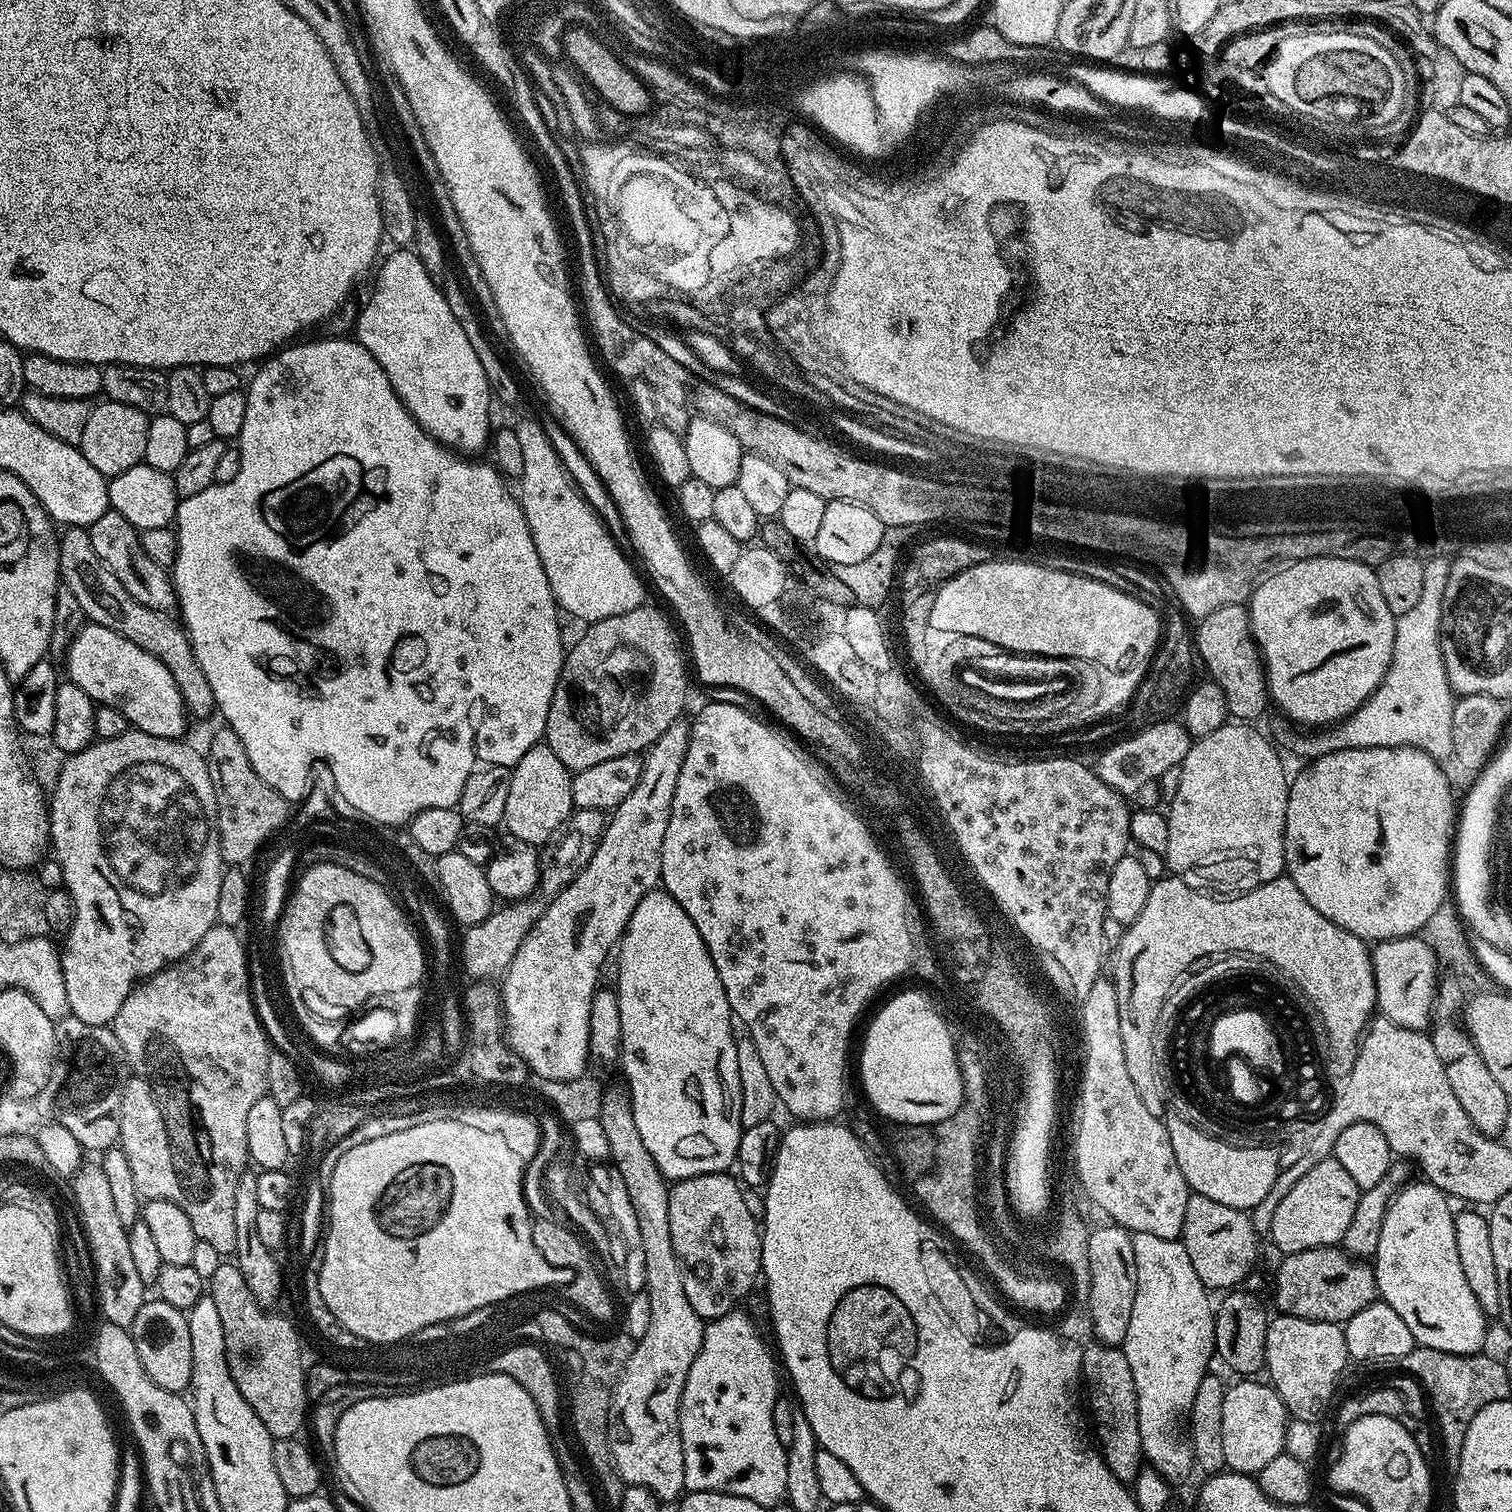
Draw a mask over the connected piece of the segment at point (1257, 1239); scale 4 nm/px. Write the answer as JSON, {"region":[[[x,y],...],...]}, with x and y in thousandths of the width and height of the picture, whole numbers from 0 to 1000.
{"region":[[[788,790],[784,795],[780,820],[784,824],[784,829],[787,829],[787,835],[790,835],[790,840],[792,845],[795,845],[797,852],[815,853],[822,850],[820,849],[827,843],[833,831],[835,817],[830,815],[823,800],[808,798],[808,795],[803,795],[803,792]]]}

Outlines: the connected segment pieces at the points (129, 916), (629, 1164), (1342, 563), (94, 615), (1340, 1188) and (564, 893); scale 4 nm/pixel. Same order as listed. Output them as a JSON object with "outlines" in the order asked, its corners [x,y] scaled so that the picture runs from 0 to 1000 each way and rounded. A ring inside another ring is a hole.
{"outlines":[[[[85,483],[83,485],[78,485],[78,488],[63,489],[59,495],[54,497],[48,497],[42,503],[36,521],[33,524],[33,552],[34,552],[34,563],[36,568],[41,573],[42,587],[49,594],[49,610],[42,620],[40,638],[42,642],[44,649],[44,660],[46,660],[46,670],[50,674],[57,676],[60,679],[73,678],[78,671],[81,663],[93,648],[97,648],[103,643],[106,643],[112,638],[118,637],[121,632],[126,631],[131,623],[136,618],[136,615],[144,613],[144,589],[147,586],[147,581],[149,572],[146,564],[146,552],[142,546],[143,526],[139,515],[137,502],[132,500],[122,492],[121,489],[113,489],[104,488],[102,485],[97,485]]],[[[403,720],[397,730],[396,739],[403,756],[401,767],[404,772],[407,772],[409,776],[411,776],[411,782],[414,782],[414,790],[417,790],[417,798],[419,798],[419,803],[422,806],[422,814],[425,815],[425,829],[427,829],[426,854],[430,858],[430,877],[427,879],[427,882],[425,882],[425,885],[421,887],[421,892],[417,896],[409,914],[409,923],[407,925],[407,940],[404,943],[403,951],[405,967],[413,982],[425,983],[433,987],[434,991],[437,993],[447,993],[453,986],[452,962],[450,950],[451,919],[454,917],[454,909],[456,909],[456,903],[459,903],[459,898],[462,898],[466,874],[463,872],[459,864],[456,864],[456,858],[454,858],[454,851],[451,851],[451,840],[446,829],[446,821],[443,821],[442,781],[440,780],[435,774],[433,766],[430,766],[430,761],[427,761],[425,755],[425,750],[422,750],[422,744],[420,743],[418,736],[418,728],[415,722]]],[[[867,366],[863,370],[861,370],[861,369],[856,370],[855,374],[849,378],[849,380],[844,381],[843,383],[839,384],[835,389],[833,389],[830,397],[825,400],[825,403],[828,412],[828,421],[831,423],[831,429],[835,432],[836,448],[839,450],[839,459],[841,465],[843,468],[845,466],[847,468],[846,470],[855,479],[862,480],[865,483],[872,483],[882,479],[886,479],[887,476],[891,476],[911,456],[912,452],[914,452],[916,446],[917,446],[917,442],[921,438],[924,407],[919,403],[919,401],[917,401],[917,396],[914,396],[914,390],[911,388],[910,376],[906,373],[901,373],[901,371],[873,368],[871,366]]],[[[43,349],[38,354],[40,383],[52,396],[56,408],[60,412],[70,414],[81,419],[81,422],[86,422],[89,427],[94,427],[94,430],[102,433],[102,435],[104,435],[104,438],[107,438],[107,440],[110,440],[110,443],[115,446],[115,451],[118,451],[118,456],[124,468],[125,474],[130,475],[142,472],[144,468],[142,464],[142,456],[139,456],[139,451],[136,451],[136,446],[134,446],[134,440],[131,440],[131,435],[127,429],[127,425],[124,424],[124,418],[118,412],[114,411],[113,407],[103,405],[83,392],[83,388],[81,388],[67,369],[62,365],[58,351],[58,349]]],[[[882,766],[872,769],[869,774],[861,776],[861,780],[854,785],[853,790],[846,796],[843,802],[840,820],[844,822],[847,829],[886,823],[896,806],[896,800],[898,800],[900,788],[888,769]]],[[[446,478],[428,495],[423,507],[422,519],[417,525],[414,525],[414,528],[411,528],[408,534],[404,535],[390,570],[388,570],[386,575],[360,597],[360,603],[356,610],[353,610],[351,618],[345,620],[343,631],[340,631],[337,639],[333,644],[333,675],[336,691],[347,702],[350,710],[358,715],[383,715],[387,711],[386,706],[390,704],[390,665],[396,653],[394,647],[397,646],[397,637],[402,632],[404,633],[409,625],[417,604],[419,604],[419,599],[422,599],[424,594],[437,585],[438,554],[440,554],[440,546],[443,546],[446,520],[448,520],[448,512],[451,512],[451,501],[454,501],[456,483],[454,478]]]]}

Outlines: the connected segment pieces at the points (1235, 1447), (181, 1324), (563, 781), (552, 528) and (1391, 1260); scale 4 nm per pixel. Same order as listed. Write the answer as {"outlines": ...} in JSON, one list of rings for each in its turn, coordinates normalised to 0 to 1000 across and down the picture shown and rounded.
{"outlines":[[[[820,911],[817,913],[818,915],[813,915],[810,917],[808,925],[808,957],[811,962],[810,970],[813,974],[832,975],[843,964],[850,961],[849,954],[851,954],[853,937],[843,918],[841,917],[841,915],[834,913],[833,911]]],[[[105,858],[96,859],[91,866],[86,880],[89,885],[89,890],[91,890],[91,898],[94,898],[94,903],[97,909],[107,919],[112,919],[122,922],[126,919],[127,907],[128,906],[128,895],[126,890],[126,877],[124,871],[120,866],[112,864],[112,861]]],[[[359,491],[348,496],[348,499],[345,499],[344,503],[339,506],[338,509],[337,525],[335,528],[333,547],[336,547],[335,550],[337,553],[359,560],[368,550],[370,551],[376,544],[380,536],[377,528],[378,511],[372,507],[369,499],[366,499],[366,496],[364,496],[364,493]]],[[[347,278],[344,281],[341,281],[340,284],[345,294],[345,313],[343,315],[343,330],[348,340],[353,361],[356,361],[356,369],[358,369],[358,377],[361,377],[361,382],[364,385],[364,390],[368,400],[375,407],[376,405],[377,407],[386,410],[387,413],[395,413],[396,410],[406,409],[423,401],[427,397],[425,385],[421,382],[417,372],[410,366],[409,361],[405,358],[404,353],[399,350],[399,347],[394,342],[394,337],[381,323],[375,308],[370,305],[370,302],[368,300],[364,290],[360,286],[359,282],[354,278]]],[[[934,782],[927,786],[915,804],[914,816],[911,818],[911,827],[909,831],[912,859],[918,862],[919,866],[923,866],[927,874],[930,874],[938,891],[976,897],[981,892],[979,891],[984,884],[985,873],[982,870],[980,864],[978,864],[978,858],[975,858],[967,841],[967,834],[964,832],[964,821],[962,821],[962,799],[958,797],[960,796],[958,792],[948,783],[937,782]]]]}

